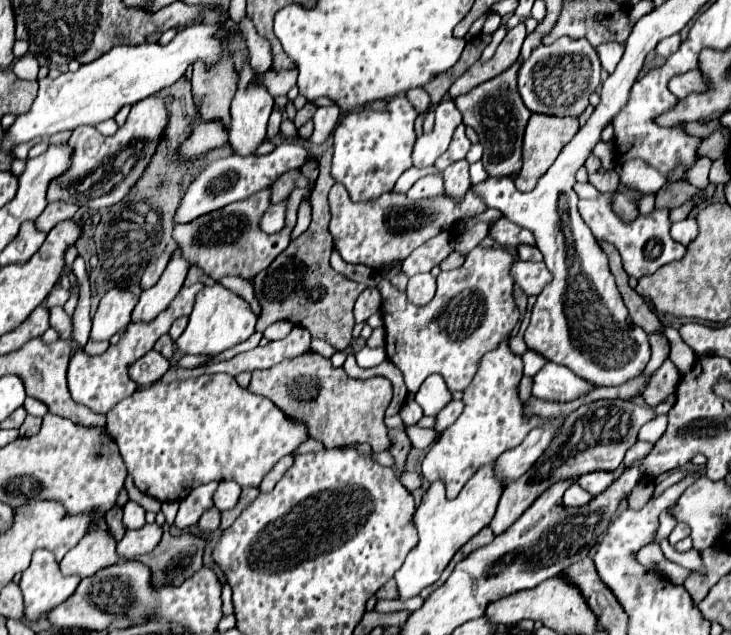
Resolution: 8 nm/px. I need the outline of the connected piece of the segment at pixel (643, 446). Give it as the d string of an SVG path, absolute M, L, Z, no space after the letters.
M636 442L636 444L628 450L622 466L628 466L628 464L632 464L634 460L640 460L642 456L646 456L646 454L650 452L650 448L652 448L652 444L648 444L648 442Z

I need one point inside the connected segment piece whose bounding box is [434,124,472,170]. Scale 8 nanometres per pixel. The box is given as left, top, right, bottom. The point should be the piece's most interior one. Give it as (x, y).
(459, 147)

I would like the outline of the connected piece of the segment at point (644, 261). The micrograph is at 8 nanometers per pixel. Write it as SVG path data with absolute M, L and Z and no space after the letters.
M604 194L604 196L596 198L596 200L580 200L578 210L580 210L580 216L584 218L584 222L590 226L596 240L604 240L604 242L610 242L612 246L616 246L616 250L622 256L624 270L634 278L642 278L646 274L652 274L660 266L664 266L668 262L674 262L674 260L680 260L686 254L686 246L682 246L682 244L678 244L678 242L674 242L670 238L668 210L654 210L650 216L638 216L636 222L624 224L610 210L608 194Z

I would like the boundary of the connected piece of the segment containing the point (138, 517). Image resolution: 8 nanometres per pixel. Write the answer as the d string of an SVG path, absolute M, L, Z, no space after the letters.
M126 502L126 506L124 506L124 524L126 524L126 528L128 530L134 530L134 528L142 528L144 524L146 524L146 520L144 520L144 508L140 506L140 504L136 504L136 502Z

